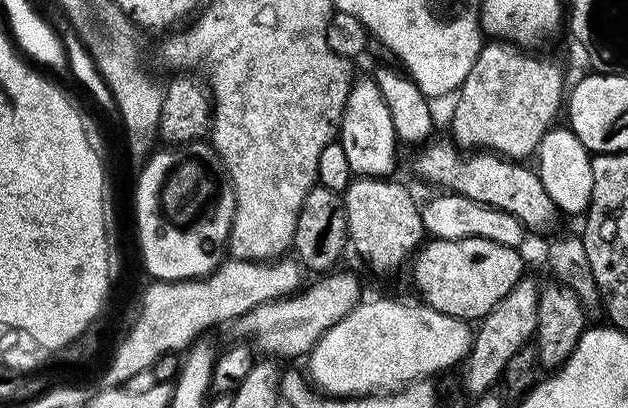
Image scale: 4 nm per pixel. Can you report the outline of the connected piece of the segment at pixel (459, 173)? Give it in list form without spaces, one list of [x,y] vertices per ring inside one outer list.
[[[447,138],[432,139],[416,152],[419,152],[415,156],[416,174],[421,179],[436,184],[439,187],[436,189],[446,189],[448,193],[473,198],[473,202],[505,210],[516,216],[524,229],[530,231],[532,228],[535,232],[547,232],[554,226],[557,209],[549,194],[545,194],[545,186],[541,186],[541,178],[534,167],[526,168],[526,163],[508,160],[505,156],[486,150],[466,152]]]

